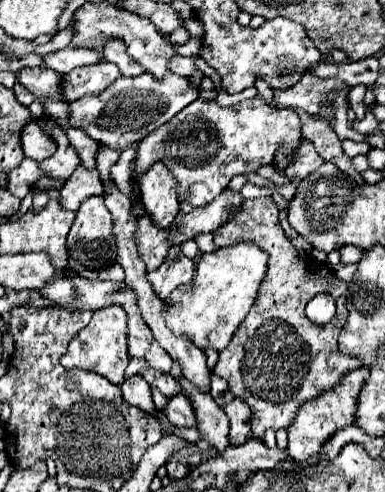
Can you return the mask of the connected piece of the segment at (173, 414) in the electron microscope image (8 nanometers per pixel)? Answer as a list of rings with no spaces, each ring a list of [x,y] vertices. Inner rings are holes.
[[[178,394],[178,396],[170,398],[170,402],[164,408],[164,414],[178,428],[196,424],[196,414],[192,410],[192,400],[186,394]]]

